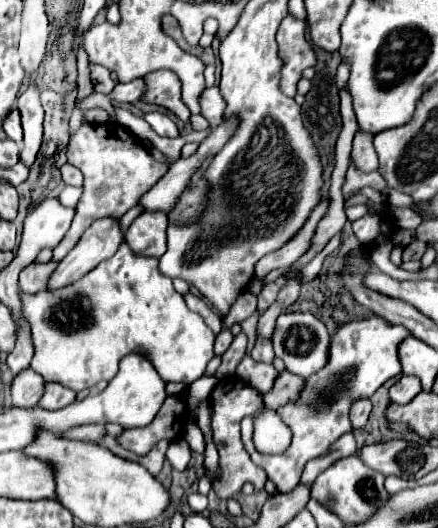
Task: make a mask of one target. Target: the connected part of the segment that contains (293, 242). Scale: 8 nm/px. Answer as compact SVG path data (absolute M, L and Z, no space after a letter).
M325 202L317 204L317 206L313 208L309 220L305 222L305 226L303 226L283 248L279 248L279 250L275 250L275 252L263 256L263 258L255 264L255 278L265 278L271 270L285 270L291 262L295 262L295 260L307 250L309 238L311 238L315 226L317 226L317 220L325 214L325 210L327 210L327 204L325 204Z

